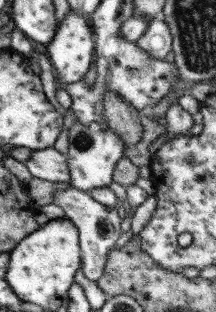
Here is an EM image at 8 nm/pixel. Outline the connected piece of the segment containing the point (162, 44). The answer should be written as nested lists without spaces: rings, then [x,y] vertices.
[[[153,17],[145,33],[135,42],[137,49],[145,51],[149,57],[163,61],[165,55],[171,52],[171,38],[165,23],[158,17]]]

